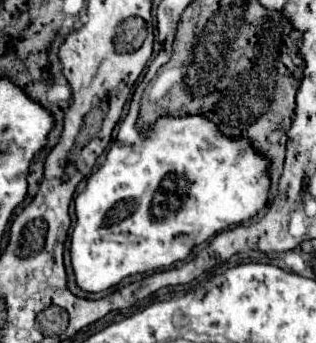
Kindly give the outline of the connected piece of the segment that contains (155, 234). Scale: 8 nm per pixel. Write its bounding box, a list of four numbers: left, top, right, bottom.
[70,50,270,292]

